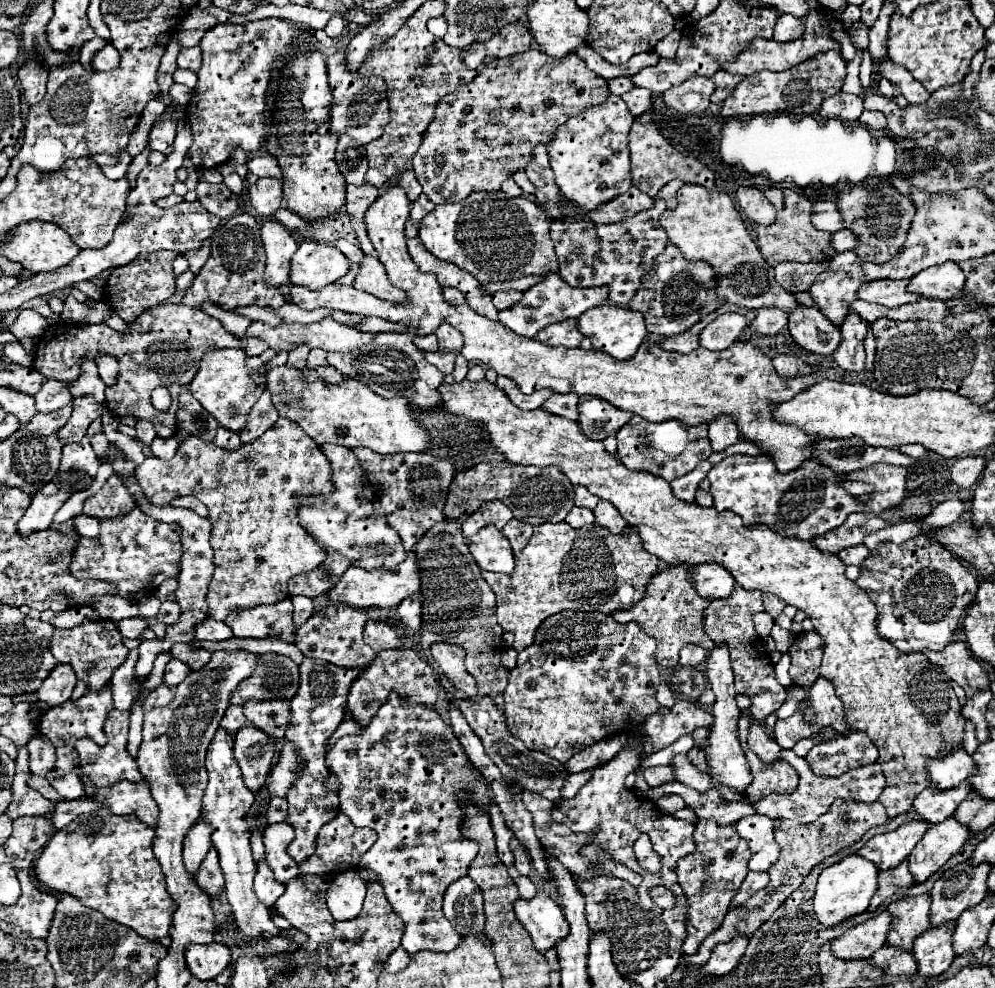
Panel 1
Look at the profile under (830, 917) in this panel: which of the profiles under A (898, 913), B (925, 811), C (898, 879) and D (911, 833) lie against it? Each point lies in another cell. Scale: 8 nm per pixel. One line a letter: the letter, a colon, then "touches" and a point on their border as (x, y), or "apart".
A: apart
B: apart
C: touches (875, 890)
D: touches (868, 860)

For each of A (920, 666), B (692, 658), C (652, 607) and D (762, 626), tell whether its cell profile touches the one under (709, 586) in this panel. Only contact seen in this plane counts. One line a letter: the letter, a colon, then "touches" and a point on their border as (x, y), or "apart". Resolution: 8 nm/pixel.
A: touches (720, 566)
B: apart
C: touches (695, 588)
D: apart

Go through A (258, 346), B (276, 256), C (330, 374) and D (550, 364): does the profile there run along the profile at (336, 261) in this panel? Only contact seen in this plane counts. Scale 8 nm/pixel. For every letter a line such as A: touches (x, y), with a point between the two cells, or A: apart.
A: apart
B: touches (290, 261)
C: apart
D: touches (311, 289)

